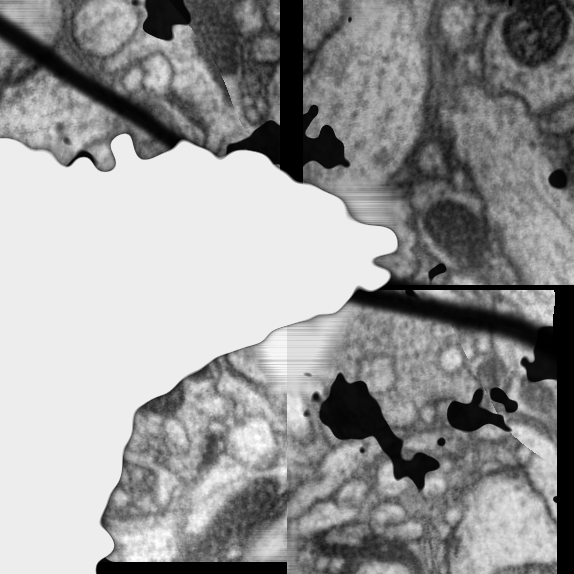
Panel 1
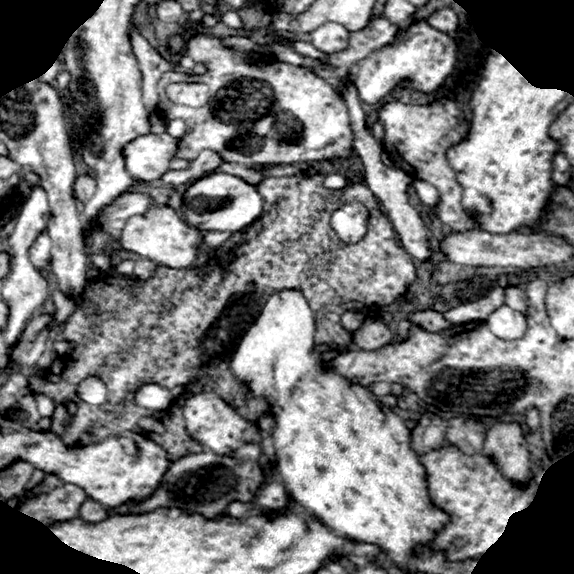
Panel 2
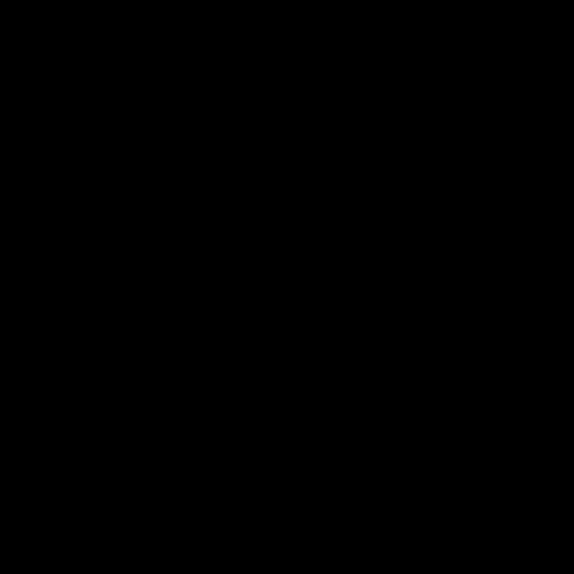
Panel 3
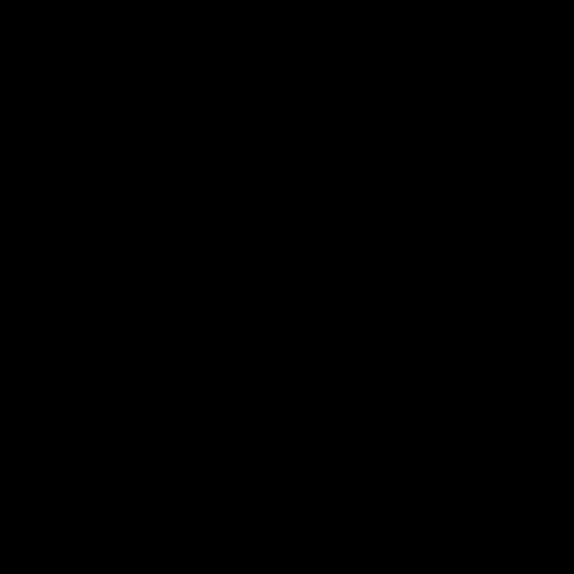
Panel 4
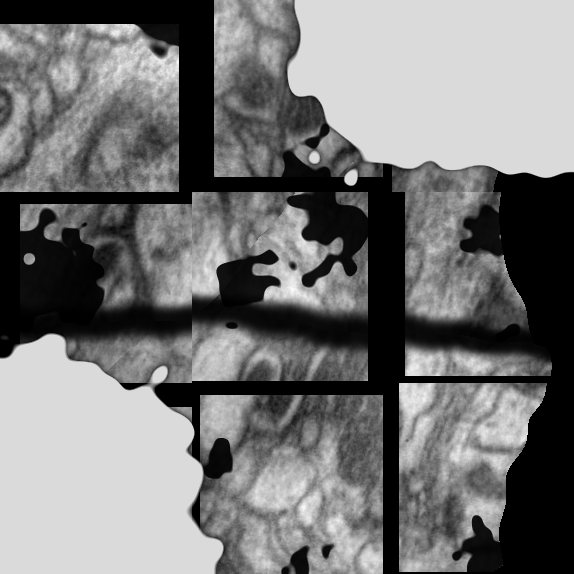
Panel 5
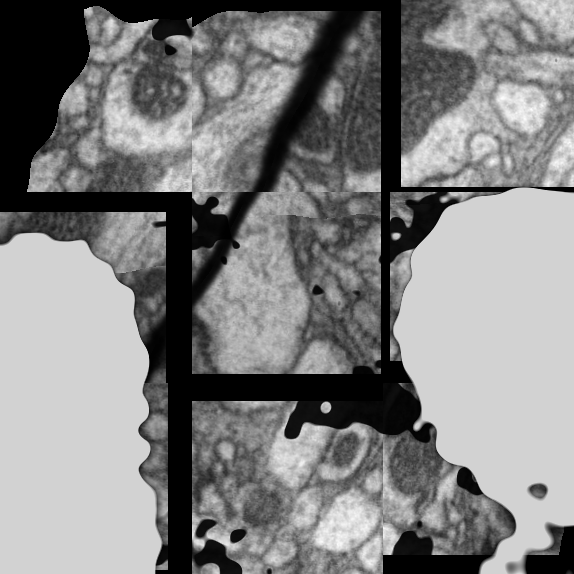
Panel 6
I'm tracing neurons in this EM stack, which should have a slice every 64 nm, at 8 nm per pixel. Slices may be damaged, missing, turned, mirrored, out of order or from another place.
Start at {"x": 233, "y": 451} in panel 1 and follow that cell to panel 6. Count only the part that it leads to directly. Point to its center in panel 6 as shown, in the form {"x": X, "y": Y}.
{"x": 353, "y": 515}

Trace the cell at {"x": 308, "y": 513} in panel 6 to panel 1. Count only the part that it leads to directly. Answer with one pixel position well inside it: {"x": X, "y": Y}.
{"x": 287, "y": 458}

